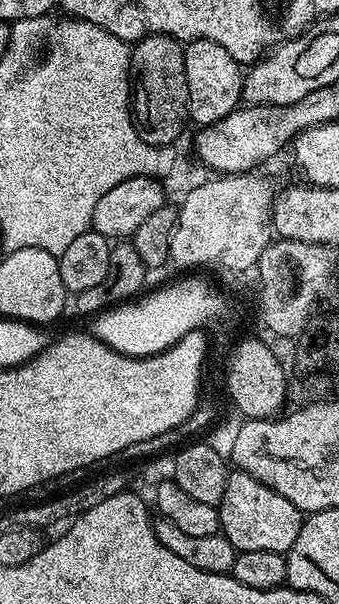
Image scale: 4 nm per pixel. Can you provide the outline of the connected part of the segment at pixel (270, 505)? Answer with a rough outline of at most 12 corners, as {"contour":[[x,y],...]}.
{"contour":[[246,470],[218,510],[236,553],[286,554],[305,519]]}

